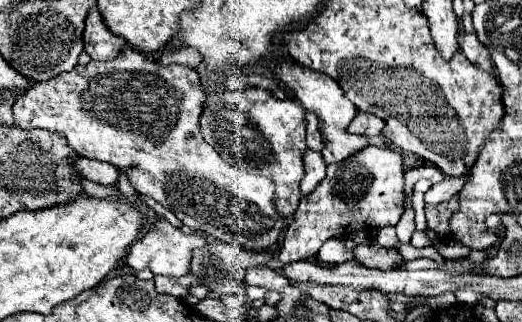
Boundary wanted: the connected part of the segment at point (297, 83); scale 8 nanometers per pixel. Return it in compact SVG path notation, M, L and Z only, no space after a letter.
M282 64L276 72L278 80L284 82L294 98L300 100L300 104L308 110L308 112L314 112L318 116L318 128L324 136L324 150L322 150L322 156L324 160L330 164L330 162L342 162L354 154L358 154L360 150L368 148L368 146L380 146L380 148L388 148L386 140L382 136L360 136L360 134L350 134L348 132L348 124L354 120L354 116L358 114L356 106L346 98L344 90L338 86L338 82L322 72L312 72L312 70L306 70L298 64Z

